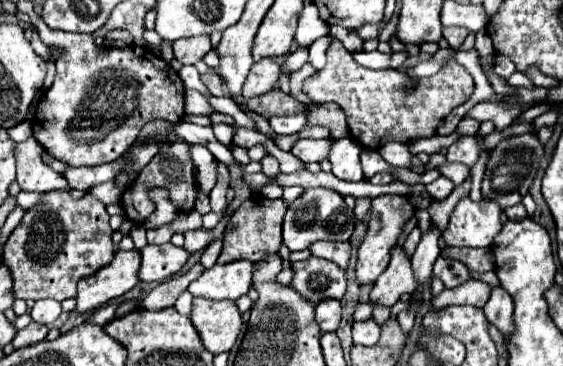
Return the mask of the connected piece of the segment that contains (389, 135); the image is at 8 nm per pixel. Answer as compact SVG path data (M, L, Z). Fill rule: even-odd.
M332 39L328 47L328 61L322 71L308 77L302 85L302 93L314 103L336 103L346 113L346 123L350 135L366 149L380 149L390 141L412 143L418 139L428 139L436 135L438 123L458 105L462 105L474 91L474 81L470 73L450 61L436 75L428 79L418 79L418 83L408 91L406 83L410 77L396 69L366 69L358 65L348 49L338 39Z

